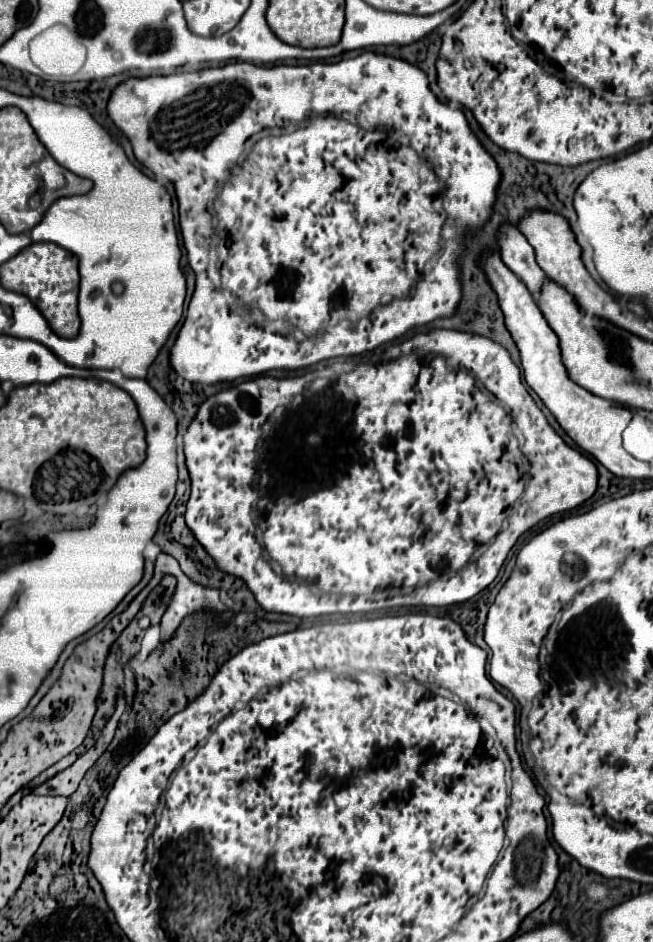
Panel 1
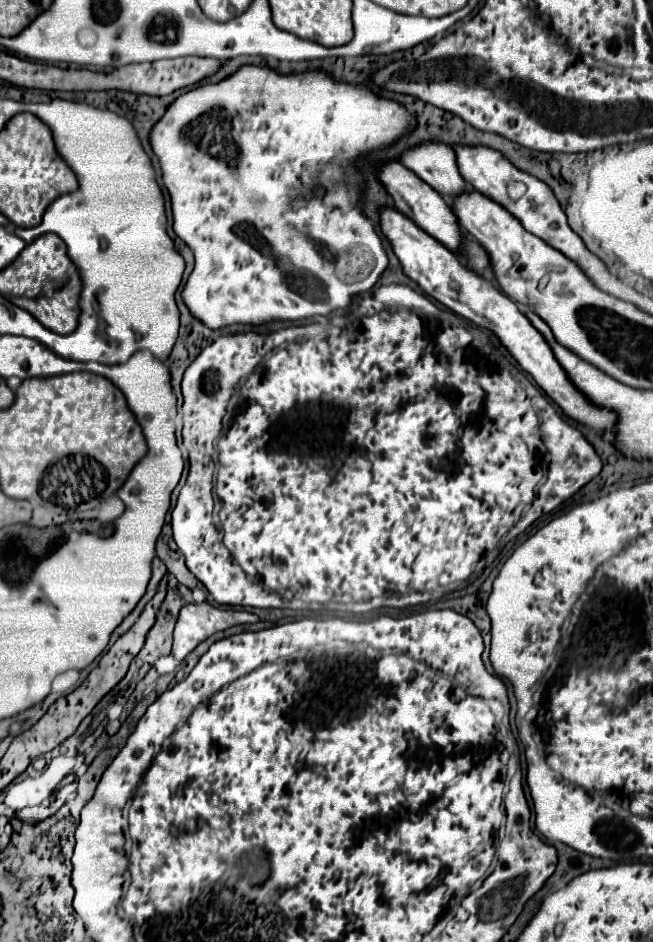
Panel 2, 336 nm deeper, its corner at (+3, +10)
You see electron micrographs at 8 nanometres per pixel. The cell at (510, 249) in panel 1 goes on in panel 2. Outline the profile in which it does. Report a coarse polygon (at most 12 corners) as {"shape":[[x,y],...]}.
{"shape":[[422,142],[400,162],[448,204],[470,186],[454,150]]}

